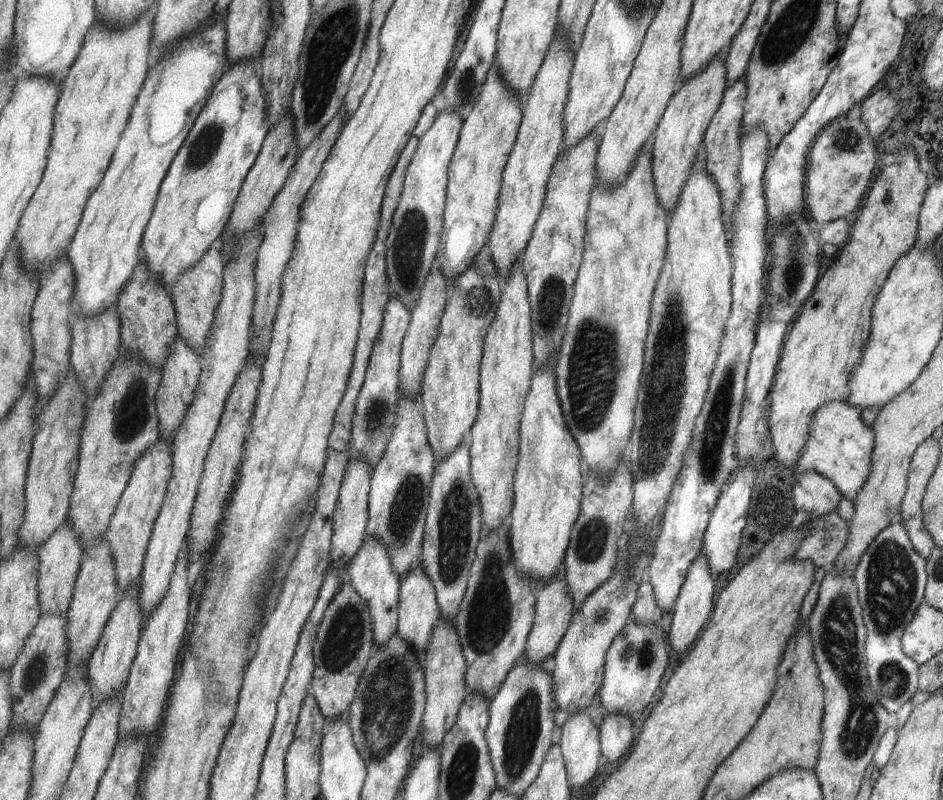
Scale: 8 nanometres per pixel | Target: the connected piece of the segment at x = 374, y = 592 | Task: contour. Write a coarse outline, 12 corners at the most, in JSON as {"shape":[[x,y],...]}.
{"shape":[[367,536],[350,566],[375,649],[398,632],[400,584],[386,546]]}

